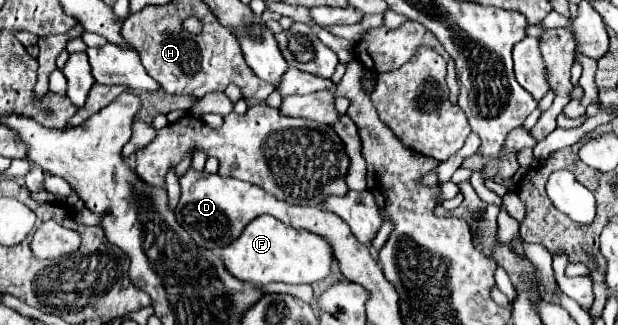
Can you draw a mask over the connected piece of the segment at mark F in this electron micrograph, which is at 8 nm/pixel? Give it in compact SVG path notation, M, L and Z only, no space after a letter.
M260 215L254 219L238 239L222 249L222 261L228 273L236 279L252 283L252 285L268 285L268 283L314 283L324 279L330 273L330 265L334 261L330 253L330 245L308 231L298 231L294 227L284 225L272 215Z

